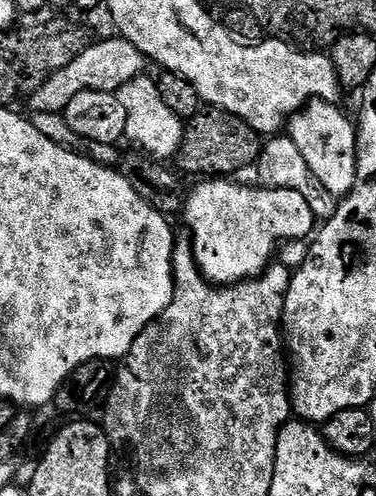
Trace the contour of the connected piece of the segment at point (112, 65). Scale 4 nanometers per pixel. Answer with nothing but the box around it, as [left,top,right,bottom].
[29,38,147,113]

